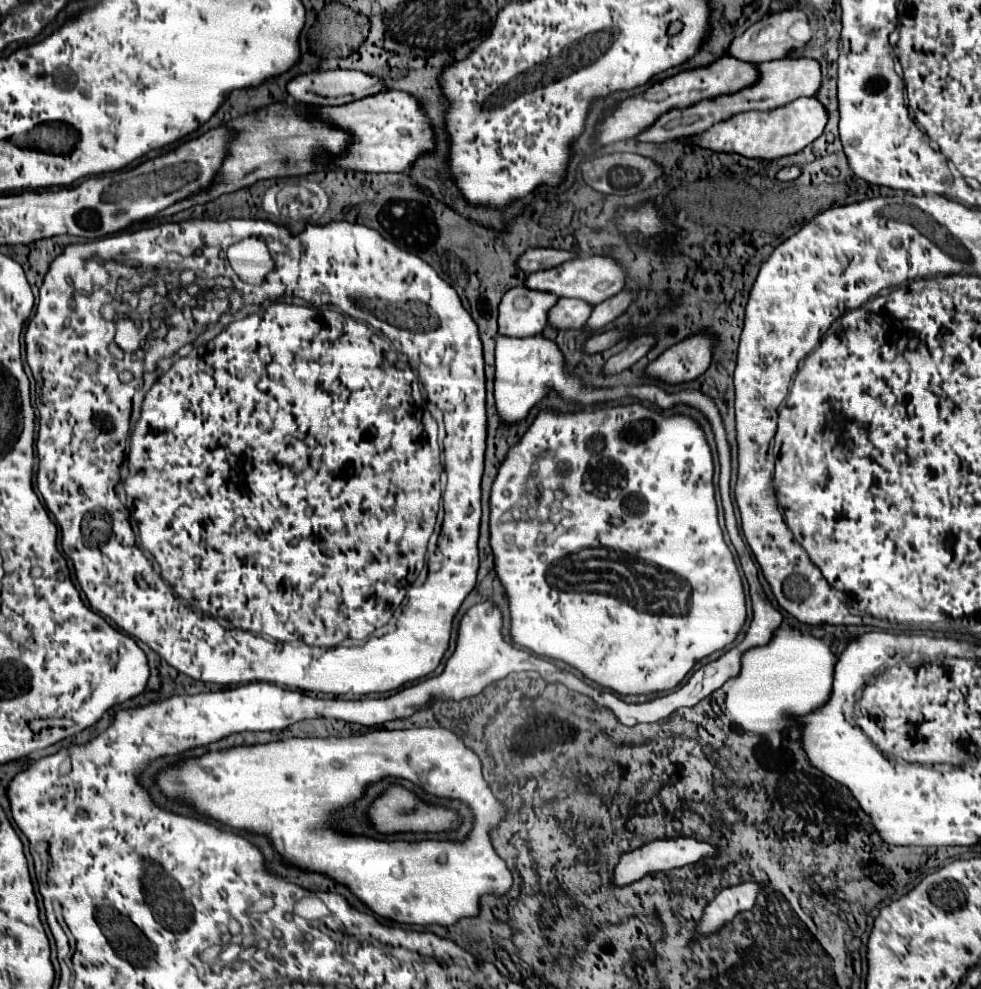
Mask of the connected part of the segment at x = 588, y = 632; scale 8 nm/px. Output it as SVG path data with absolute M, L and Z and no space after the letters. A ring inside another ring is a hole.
M634 403L632 407L614 407L614 409L602 407L592 413L570 413L570 415L542 411L530 425L526 435L520 439L520 443L508 451L508 457L500 467L500 473L496 477L498 483L494 485L492 493L490 545L496 557L496 573L510 597L512 639L520 647L526 647L536 655L558 659L572 665L586 679L620 695L644 695L674 689L702 657L730 645L746 621L746 603L740 573L736 569L728 545L724 543L724 535L718 525L718 509L714 499L712 477L714 477L714 461L710 447L706 443L704 431L690 417L684 415L666 417L656 407L644 407L640 403ZM602 545L612 547L612 551L594 549ZM572 553L578 553L578 557L580 553L582 557L588 557L580 565L576 565L576 573L580 573L580 577L572 577Z

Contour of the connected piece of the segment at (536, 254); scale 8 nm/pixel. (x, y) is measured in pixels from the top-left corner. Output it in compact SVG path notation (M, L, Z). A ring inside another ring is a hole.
M528 249L524 255L518 257L516 267L522 269L524 273L534 273L534 271L544 271L552 269L564 261L574 259L574 253L568 251L558 251L558 249Z

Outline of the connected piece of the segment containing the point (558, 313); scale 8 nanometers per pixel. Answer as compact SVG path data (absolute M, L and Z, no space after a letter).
M558 299L556 305L548 311L548 325L560 331L582 329L590 313L592 313L592 307L586 301Z

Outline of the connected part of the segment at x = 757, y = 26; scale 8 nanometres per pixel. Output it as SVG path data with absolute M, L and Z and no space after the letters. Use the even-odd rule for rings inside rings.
M782 11L760 19L740 37L732 39L726 49L726 55L748 63L762 63L772 61L776 57L784 57L790 49L796 49L800 45L788 35L790 25L798 19L808 21L804 11Z

